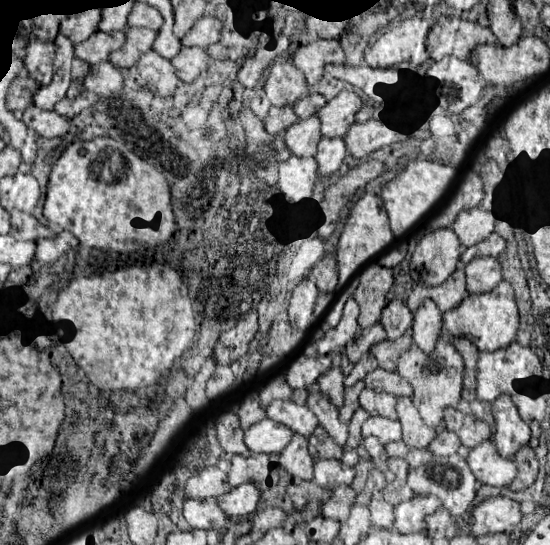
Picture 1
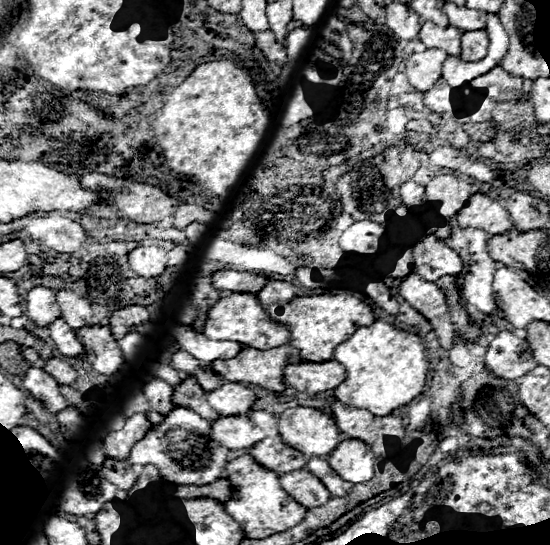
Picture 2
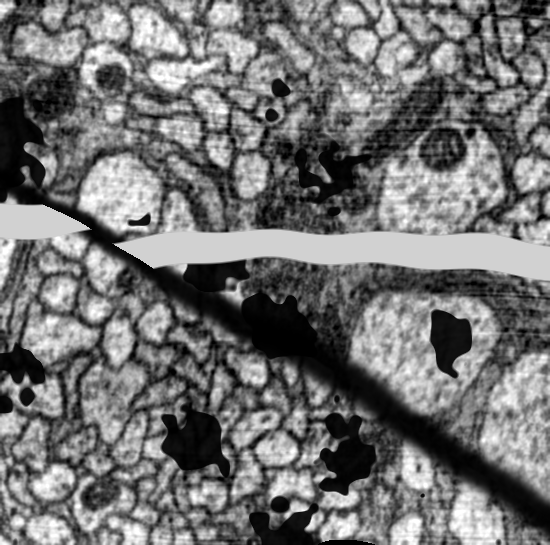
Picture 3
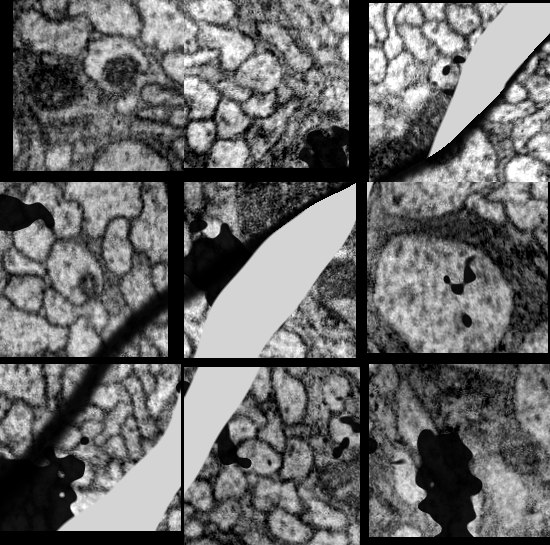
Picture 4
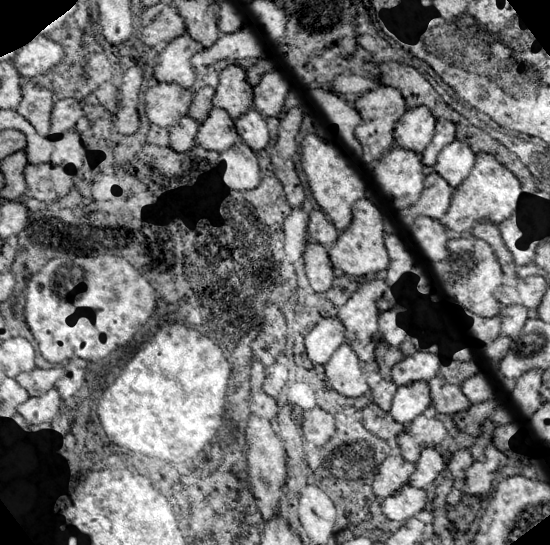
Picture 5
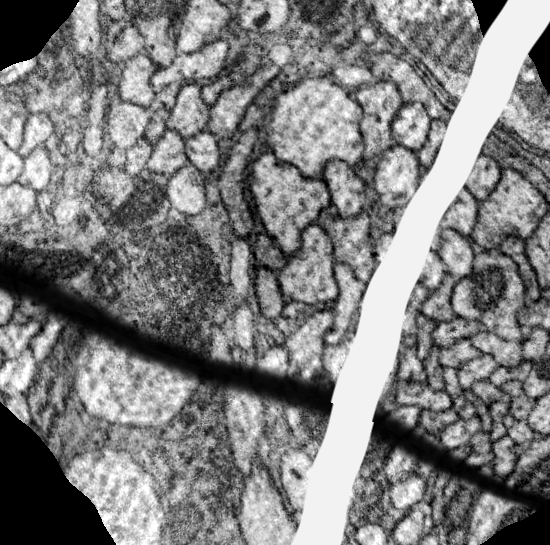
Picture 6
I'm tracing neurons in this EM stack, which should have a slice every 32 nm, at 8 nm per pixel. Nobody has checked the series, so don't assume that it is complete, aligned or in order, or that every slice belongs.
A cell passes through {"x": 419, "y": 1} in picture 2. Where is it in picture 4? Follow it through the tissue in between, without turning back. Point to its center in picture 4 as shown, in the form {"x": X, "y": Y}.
{"x": 439, "y": 34}

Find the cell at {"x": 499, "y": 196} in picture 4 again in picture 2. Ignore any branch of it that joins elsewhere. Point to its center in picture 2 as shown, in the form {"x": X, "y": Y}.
{"x": 279, "y": 14}

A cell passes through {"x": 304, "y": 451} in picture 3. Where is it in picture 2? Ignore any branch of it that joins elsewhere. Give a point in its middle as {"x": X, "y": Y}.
{"x": 125, "y": 320}

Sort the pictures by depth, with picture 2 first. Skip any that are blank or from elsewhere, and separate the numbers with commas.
2, 6, 5, 1, 3, 4

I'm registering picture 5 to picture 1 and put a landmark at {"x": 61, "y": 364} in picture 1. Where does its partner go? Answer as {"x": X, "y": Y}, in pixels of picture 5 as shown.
{"x": 141, "y": 468}

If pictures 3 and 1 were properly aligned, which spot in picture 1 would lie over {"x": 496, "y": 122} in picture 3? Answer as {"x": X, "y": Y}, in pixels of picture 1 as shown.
{"x": 57, "y": 144}

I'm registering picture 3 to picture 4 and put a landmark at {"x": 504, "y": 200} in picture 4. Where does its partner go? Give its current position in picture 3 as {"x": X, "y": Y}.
{"x": 513, "y": 223}

